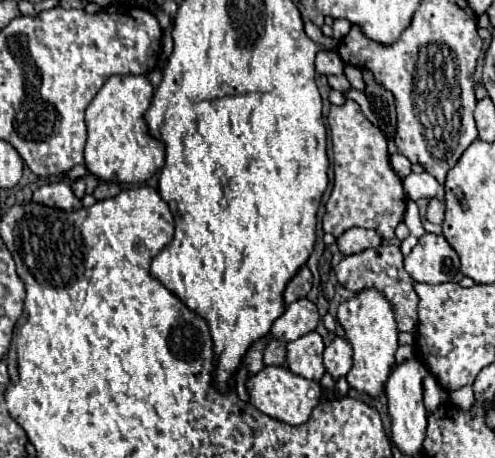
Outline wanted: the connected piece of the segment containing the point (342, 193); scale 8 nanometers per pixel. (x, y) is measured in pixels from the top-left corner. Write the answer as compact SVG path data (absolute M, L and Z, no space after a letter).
M347 100L343 106L331 106L327 122L333 142L335 182L325 206L323 232L339 238L349 228L373 228L383 240L395 238L395 228L403 222L405 214L405 192L401 178L389 164L385 136L363 116L359 104L353 100Z

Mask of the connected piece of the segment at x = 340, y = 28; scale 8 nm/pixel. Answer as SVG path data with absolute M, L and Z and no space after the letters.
M345 19L335 20L332 25L333 37L335 37L337 40L343 39L343 37L345 37L348 34L351 27L352 24L348 20Z

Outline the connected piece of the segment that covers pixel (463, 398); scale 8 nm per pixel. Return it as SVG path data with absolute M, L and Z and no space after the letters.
M463 386L463 390L455 390L449 394L451 402L455 406L459 406L461 410L471 410L473 404L475 404L475 394L473 394L473 388L471 386Z

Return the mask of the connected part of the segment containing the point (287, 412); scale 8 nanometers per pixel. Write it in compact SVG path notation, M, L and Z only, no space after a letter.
M265 366L261 372L257 372L245 382L245 388L249 394L249 402L257 410L261 410L263 414L279 422L293 424L293 426L305 424L309 420L313 408L320 403L322 396L320 384L293 374L285 366Z

